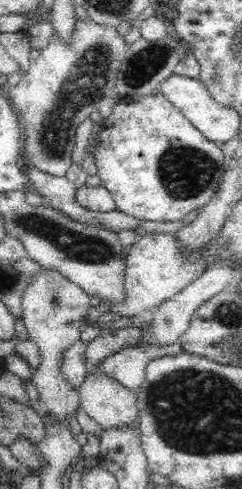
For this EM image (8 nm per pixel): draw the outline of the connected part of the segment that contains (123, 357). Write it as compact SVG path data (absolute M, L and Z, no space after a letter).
M179 342L170 346L130 347L121 349L111 357L104 358L99 368L113 379L119 380L129 391L137 391L145 379L146 365L155 358L177 355L182 352Z

